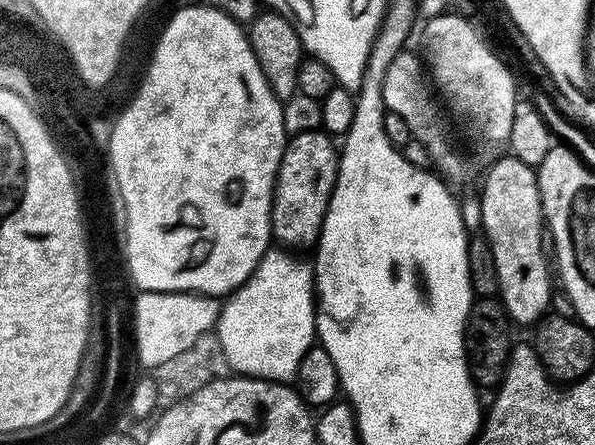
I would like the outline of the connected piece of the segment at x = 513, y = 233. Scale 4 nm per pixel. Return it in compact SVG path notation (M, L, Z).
M512 155L504 156L490 167L485 186L479 194L481 229L495 255L495 268L499 271L499 300L505 306L510 322L532 326L546 316L551 305L551 265L545 262L547 246L541 238L541 192L534 166L519 163L519 159Z

